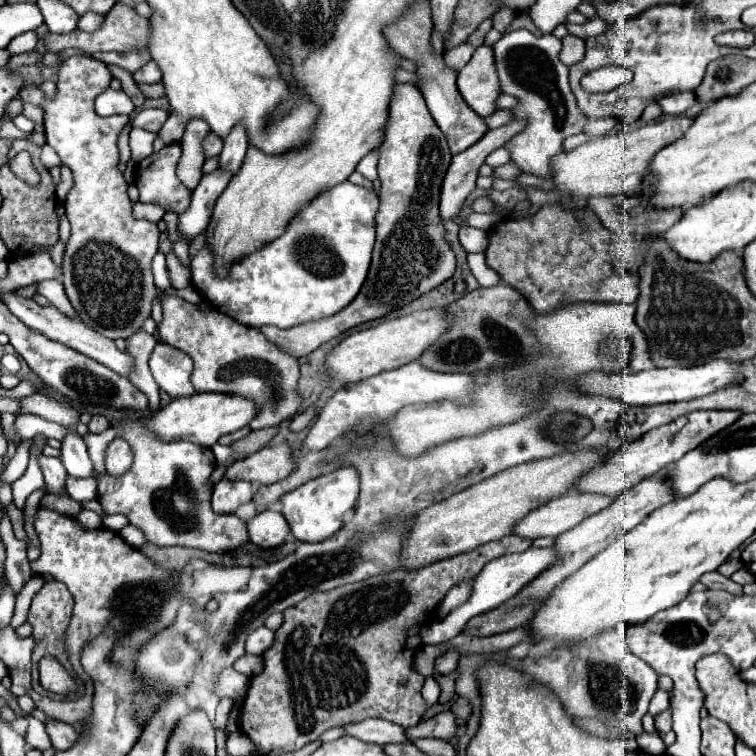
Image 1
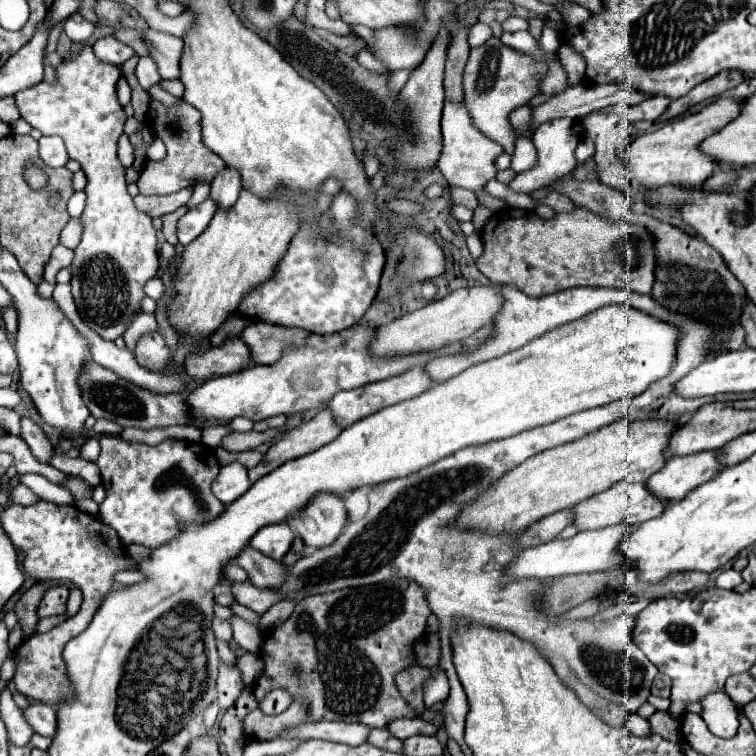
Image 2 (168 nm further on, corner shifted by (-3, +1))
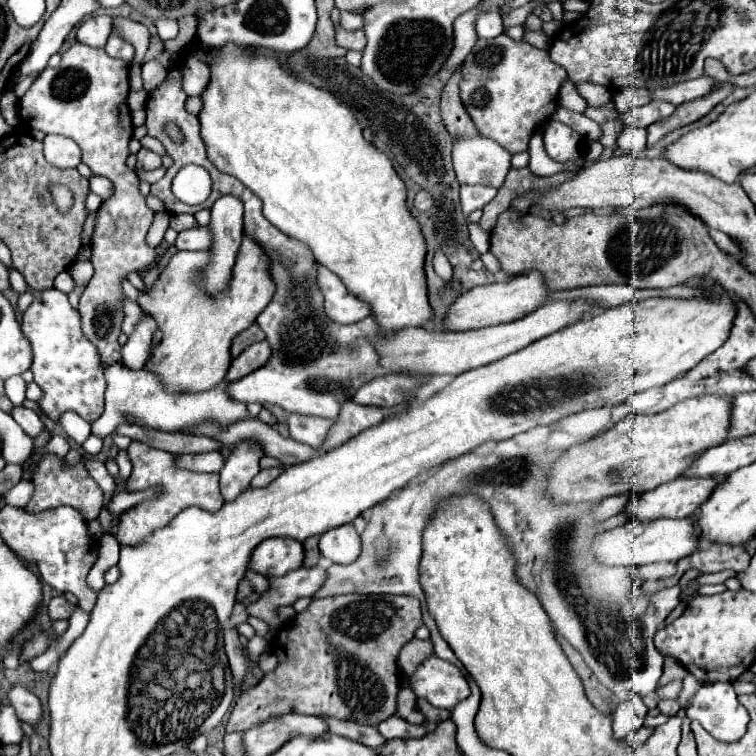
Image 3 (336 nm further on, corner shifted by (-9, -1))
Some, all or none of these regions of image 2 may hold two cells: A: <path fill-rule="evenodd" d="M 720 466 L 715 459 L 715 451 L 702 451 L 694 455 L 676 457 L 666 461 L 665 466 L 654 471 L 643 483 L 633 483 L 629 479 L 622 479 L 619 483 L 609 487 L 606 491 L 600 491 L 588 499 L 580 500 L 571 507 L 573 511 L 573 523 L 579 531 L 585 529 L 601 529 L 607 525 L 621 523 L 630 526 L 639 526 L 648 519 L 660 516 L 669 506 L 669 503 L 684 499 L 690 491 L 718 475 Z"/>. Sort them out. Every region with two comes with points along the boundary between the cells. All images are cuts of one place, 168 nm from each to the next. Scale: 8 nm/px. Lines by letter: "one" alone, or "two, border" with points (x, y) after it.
A: two, border (645, 485), (645, 488), (651, 494), (668, 503)

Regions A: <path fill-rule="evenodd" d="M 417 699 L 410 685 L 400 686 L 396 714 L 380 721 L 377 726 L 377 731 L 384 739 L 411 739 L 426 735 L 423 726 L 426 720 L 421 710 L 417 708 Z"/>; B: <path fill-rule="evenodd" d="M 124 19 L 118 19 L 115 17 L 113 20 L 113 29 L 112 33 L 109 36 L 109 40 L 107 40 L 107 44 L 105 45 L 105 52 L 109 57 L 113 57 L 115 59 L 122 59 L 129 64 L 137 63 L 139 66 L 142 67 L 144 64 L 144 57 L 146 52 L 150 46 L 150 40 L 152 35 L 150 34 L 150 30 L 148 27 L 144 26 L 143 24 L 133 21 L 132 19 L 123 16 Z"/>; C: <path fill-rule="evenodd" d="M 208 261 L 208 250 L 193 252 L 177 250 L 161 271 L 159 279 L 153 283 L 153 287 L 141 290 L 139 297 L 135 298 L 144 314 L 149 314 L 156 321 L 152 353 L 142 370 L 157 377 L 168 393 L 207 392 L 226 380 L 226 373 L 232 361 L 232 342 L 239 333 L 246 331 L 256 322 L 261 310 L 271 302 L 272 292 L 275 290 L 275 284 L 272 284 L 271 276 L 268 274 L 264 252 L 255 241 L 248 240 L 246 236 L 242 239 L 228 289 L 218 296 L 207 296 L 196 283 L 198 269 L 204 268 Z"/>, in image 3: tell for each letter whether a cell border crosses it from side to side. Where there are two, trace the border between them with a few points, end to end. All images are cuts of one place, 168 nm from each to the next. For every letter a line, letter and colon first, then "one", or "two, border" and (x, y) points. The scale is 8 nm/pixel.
A: two, border (395, 714), (411, 723), (422, 724)
B: two, border (112, 32), (120, 34), (133, 46), (132, 61)
C: one

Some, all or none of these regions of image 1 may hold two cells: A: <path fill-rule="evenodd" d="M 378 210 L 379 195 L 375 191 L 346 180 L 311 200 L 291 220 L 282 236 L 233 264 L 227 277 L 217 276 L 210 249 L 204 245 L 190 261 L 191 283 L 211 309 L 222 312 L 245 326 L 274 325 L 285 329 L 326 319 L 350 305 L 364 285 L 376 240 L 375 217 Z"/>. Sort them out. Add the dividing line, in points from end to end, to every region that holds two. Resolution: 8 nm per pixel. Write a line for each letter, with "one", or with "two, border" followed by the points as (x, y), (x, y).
A: one

